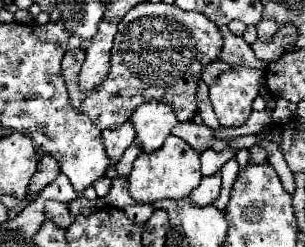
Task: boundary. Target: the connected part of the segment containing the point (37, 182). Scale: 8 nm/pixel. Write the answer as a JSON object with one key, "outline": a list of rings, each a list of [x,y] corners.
{"outline":[[[48,154],[42,156],[40,164],[38,164],[38,172],[34,174],[34,180],[30,180],[28,190],[32,194],[40,192],[44,186],[48,186],[58,176],[58,172],[60,172],[60,164],[52,156],[48,156]]]}

